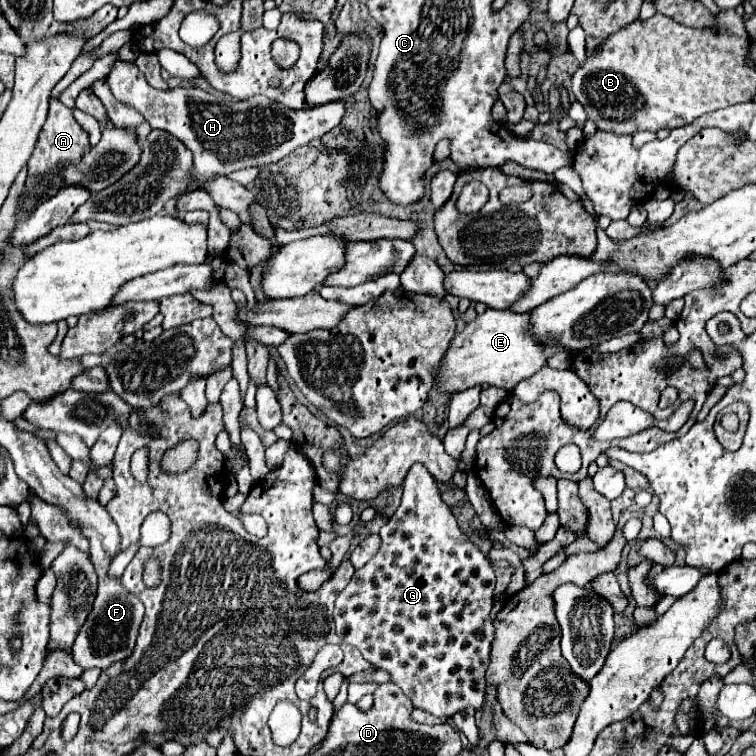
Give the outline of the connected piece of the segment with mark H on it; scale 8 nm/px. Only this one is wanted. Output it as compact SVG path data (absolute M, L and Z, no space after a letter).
M116 62L116 70L108 74L108 84L112 94L120 102L134 106L152 128L172 134L184 142L188 150L192 150L194 160L186 192L202 188L216 176L228 176L242 168L276 164L284 156L292 154L298 146L322 138L328 130L338 126L344 116L344 102L290 110L266 96L238 100L228 94L208 94L200 88L172 88L164 92L152 88L136 64L126 62Z

